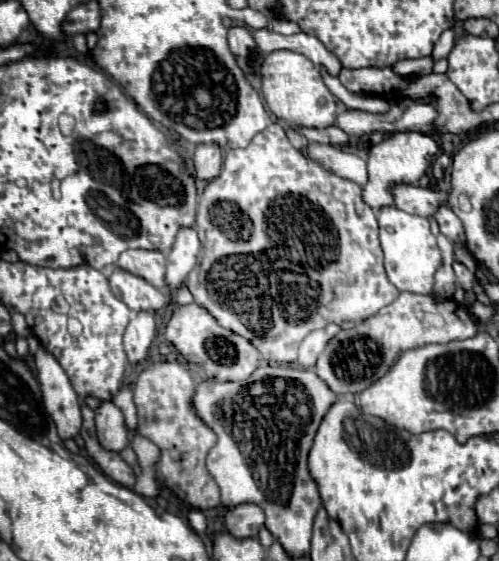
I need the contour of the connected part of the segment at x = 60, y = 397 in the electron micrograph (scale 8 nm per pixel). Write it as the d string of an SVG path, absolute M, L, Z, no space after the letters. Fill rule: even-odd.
M34 337L28 339L32 353L36 357L38 367L38 381L42 387L44 407L50 413L52 421L58 427L60 439L76 437L82 425L80 401L76 391L72 389L64 369L58 365L54 355L50 355Z

